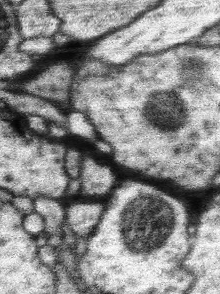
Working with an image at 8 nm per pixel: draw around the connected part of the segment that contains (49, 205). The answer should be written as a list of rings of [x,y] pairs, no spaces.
[[[33,198],[33,210],[35,213],[43,216],[45,222],[45,236],[47,236],[47,244],[55,248],[57,252],[57,246],[63,244],[63,220],[66,219],[65,205],[62,204],[59,199],[45,198]]]

